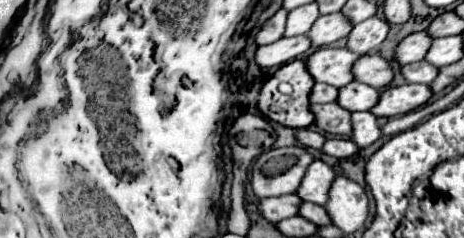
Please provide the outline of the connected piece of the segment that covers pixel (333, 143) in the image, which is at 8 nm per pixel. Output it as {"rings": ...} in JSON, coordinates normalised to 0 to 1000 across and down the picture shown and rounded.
{"rings":[[[705,580],[700,605],[692,613],[692,639],[739,672],[739,664],[752,664],[752,655],[769,647],[774,622],[756,588],[748,588],[748,580]]]}

